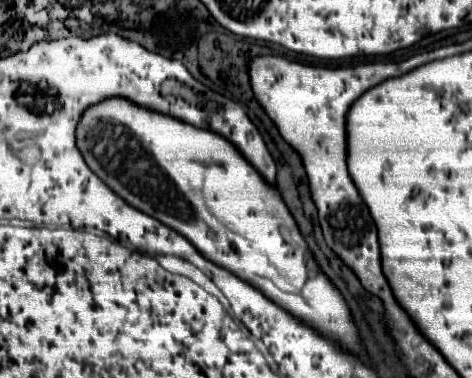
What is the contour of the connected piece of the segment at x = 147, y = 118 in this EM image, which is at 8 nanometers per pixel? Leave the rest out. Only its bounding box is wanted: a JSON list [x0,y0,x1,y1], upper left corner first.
[78,98,366,358]

